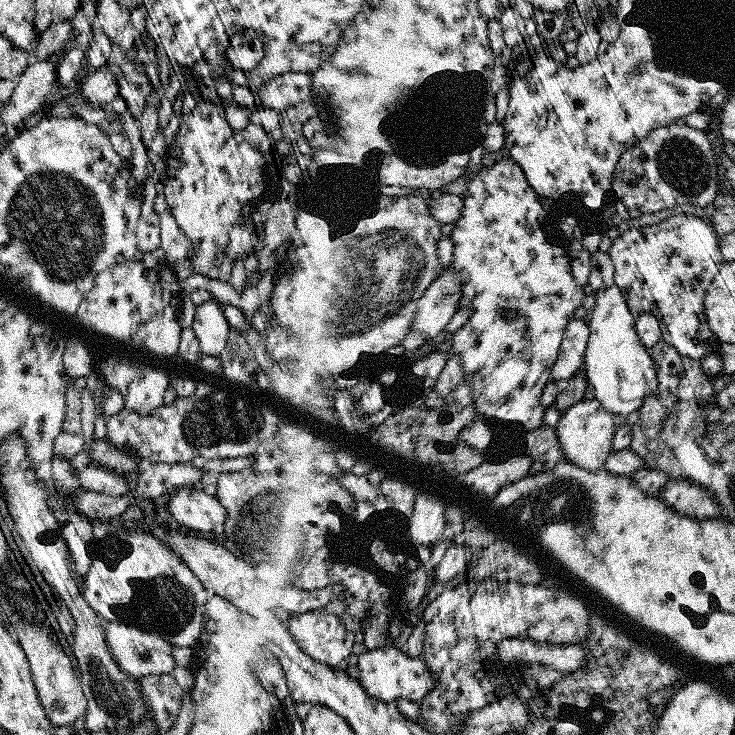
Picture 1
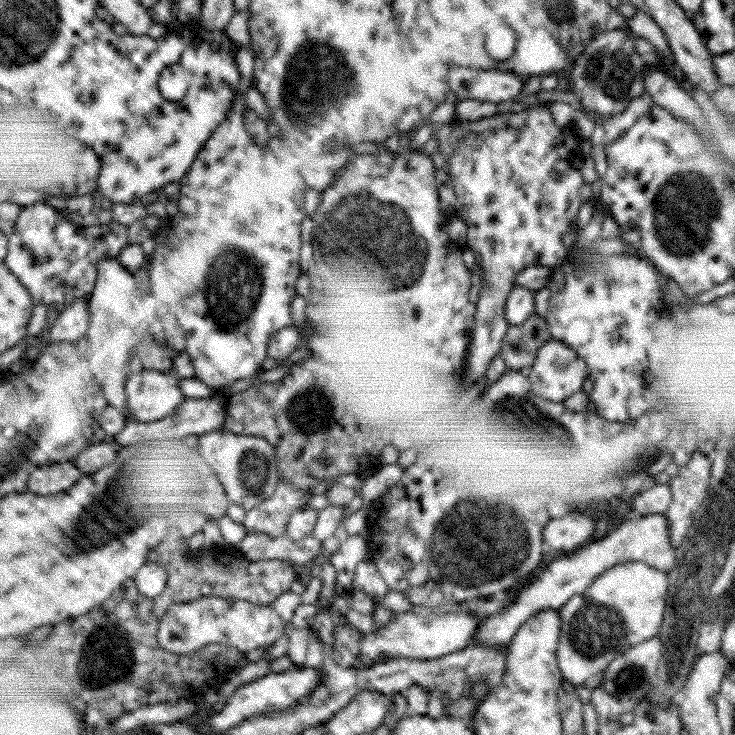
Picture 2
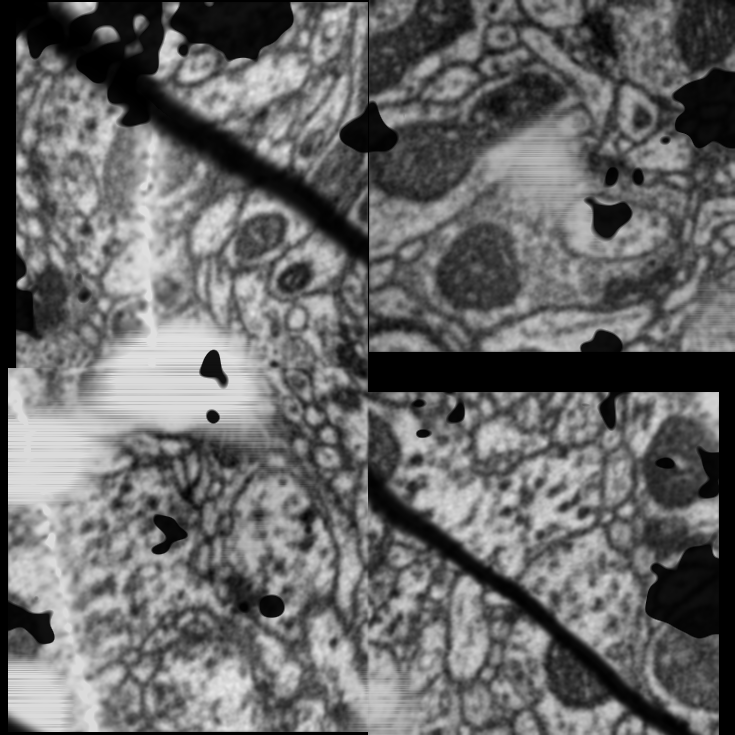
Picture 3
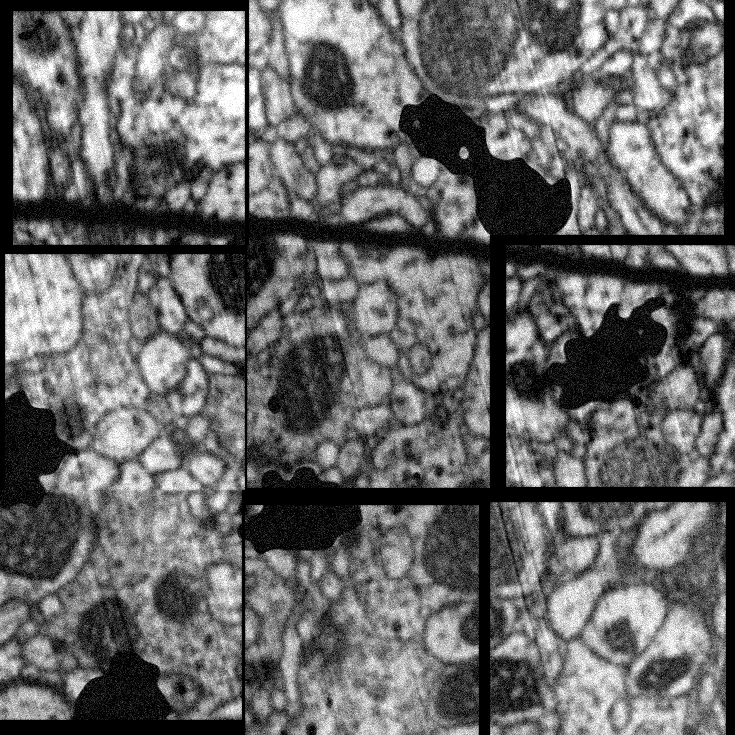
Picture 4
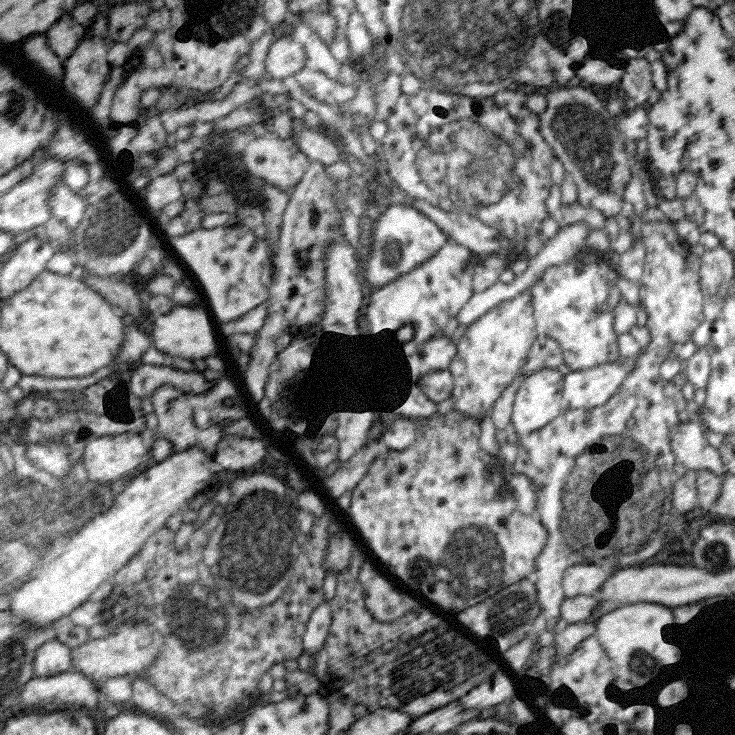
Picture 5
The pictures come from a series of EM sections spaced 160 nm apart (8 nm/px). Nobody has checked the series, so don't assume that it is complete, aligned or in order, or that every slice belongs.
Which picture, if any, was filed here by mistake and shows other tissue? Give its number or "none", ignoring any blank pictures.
none

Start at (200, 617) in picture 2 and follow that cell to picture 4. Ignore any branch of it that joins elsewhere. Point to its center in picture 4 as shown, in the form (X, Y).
(235, 597)

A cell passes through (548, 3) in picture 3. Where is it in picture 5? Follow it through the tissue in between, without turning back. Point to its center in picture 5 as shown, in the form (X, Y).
(196, 333)

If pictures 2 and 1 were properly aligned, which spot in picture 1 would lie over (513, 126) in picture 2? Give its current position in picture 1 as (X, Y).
(230, 136)

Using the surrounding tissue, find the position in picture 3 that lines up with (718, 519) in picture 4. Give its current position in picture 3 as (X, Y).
(349, 167)

